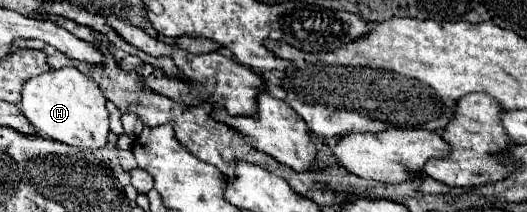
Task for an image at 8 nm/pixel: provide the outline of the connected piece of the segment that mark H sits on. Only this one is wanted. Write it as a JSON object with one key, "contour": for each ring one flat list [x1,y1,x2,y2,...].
{"contour":[[74,67,48,71,28,81,24,85,22,101,18,107,42,137,50,137,54,141,82,149,100,149,108,145,110,115,106,109,106,97,100,93,100,87,92,79]]}

